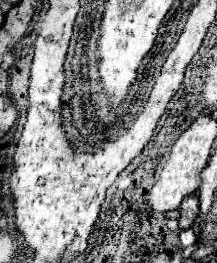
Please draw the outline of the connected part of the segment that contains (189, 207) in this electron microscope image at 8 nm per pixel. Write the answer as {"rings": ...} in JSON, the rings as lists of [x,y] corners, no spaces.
{"rings":[[[190,194],[188,198],[184,198],[184,202],[182,202],[182,206],[180,206],[180,228],[182,228],[182,230],[186,230],[186,228],[192,226],[192,222],[194,222],[196,216],[200,214],[198,208],[200,208],[200,206],[198,206],[196,194]]]}

